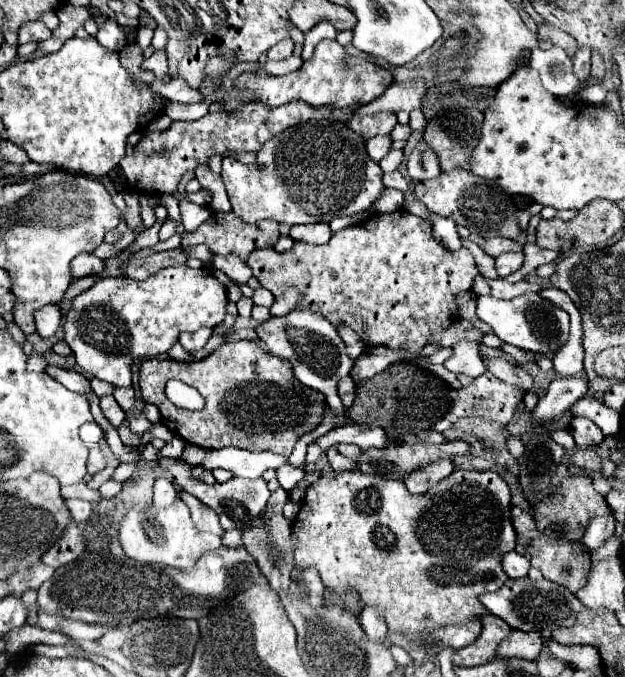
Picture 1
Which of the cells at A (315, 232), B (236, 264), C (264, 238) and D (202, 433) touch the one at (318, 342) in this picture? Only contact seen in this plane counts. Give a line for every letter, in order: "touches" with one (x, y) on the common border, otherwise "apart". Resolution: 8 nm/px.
A: apart
B: apart
C: apart
D: touches (296, 378)

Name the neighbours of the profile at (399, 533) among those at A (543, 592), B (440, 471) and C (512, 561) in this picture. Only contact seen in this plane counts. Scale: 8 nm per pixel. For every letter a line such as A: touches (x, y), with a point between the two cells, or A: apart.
A: touches (488, 592)
B: touches (429, 489)
C: touches (501, 564)

